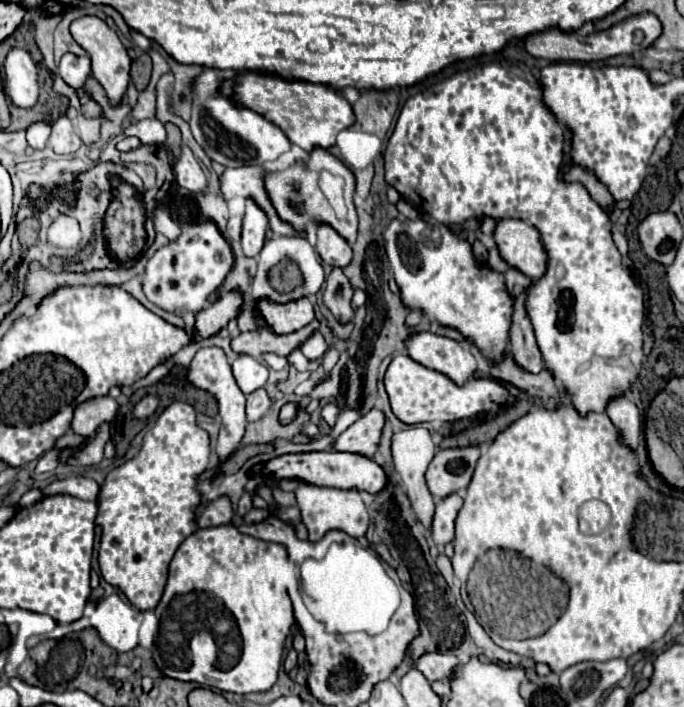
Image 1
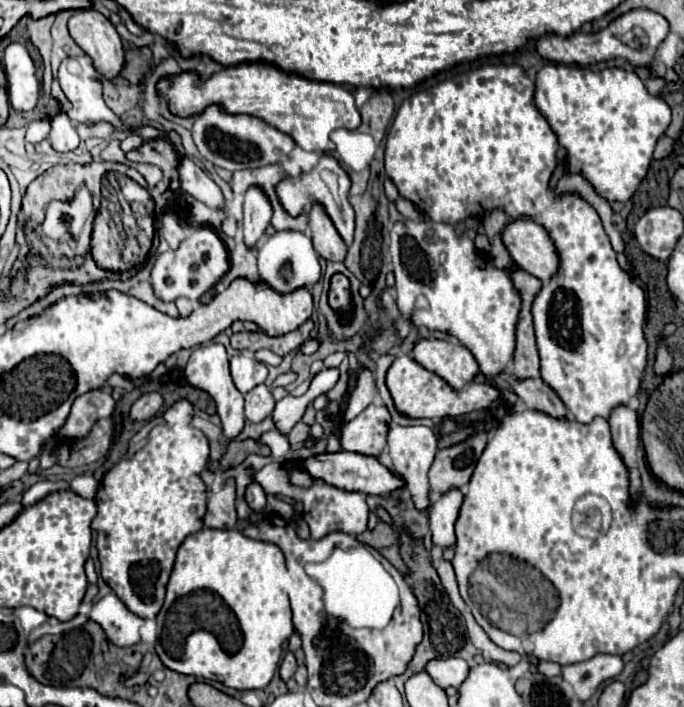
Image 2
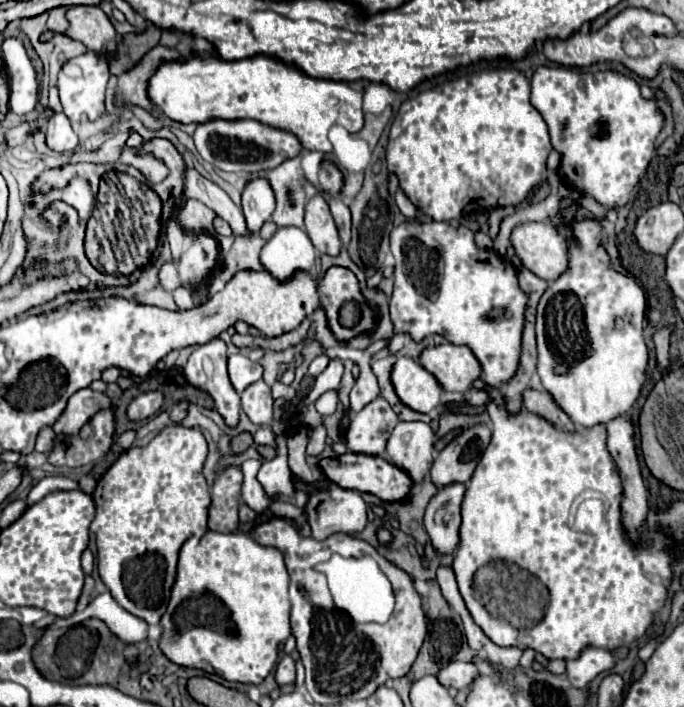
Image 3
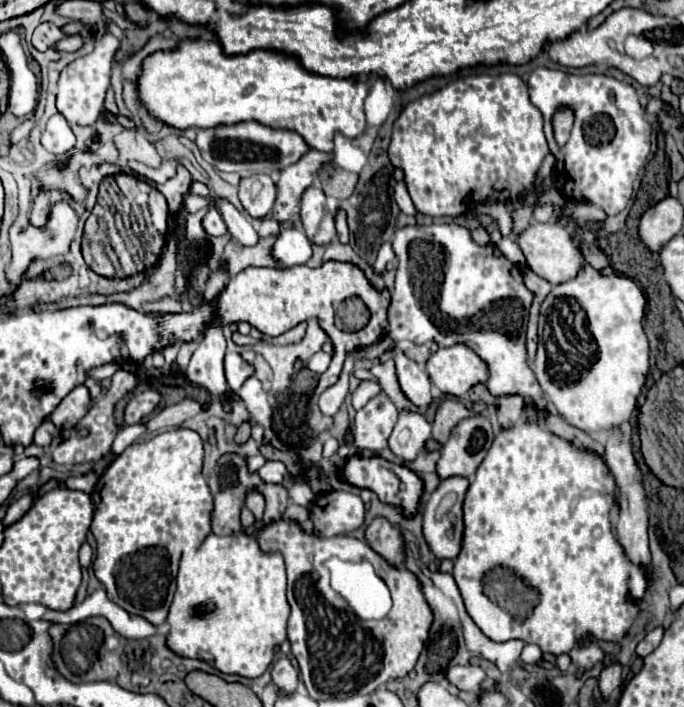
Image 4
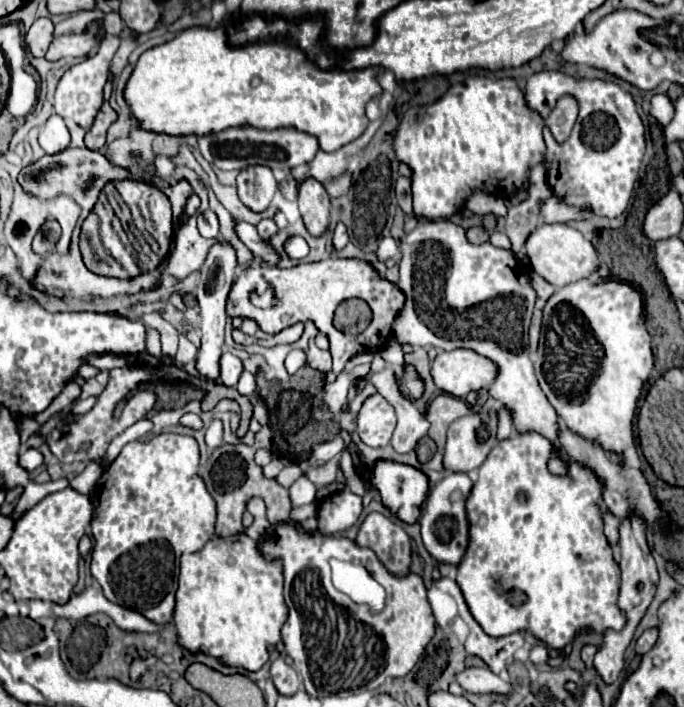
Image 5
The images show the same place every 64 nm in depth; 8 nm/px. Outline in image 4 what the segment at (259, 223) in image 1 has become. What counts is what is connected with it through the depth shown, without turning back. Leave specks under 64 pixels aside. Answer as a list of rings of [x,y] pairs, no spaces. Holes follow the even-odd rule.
[[[252,174],[240,182],[240,202],[254,220],[264,220],[276,200],[276,186],[270,174]]]

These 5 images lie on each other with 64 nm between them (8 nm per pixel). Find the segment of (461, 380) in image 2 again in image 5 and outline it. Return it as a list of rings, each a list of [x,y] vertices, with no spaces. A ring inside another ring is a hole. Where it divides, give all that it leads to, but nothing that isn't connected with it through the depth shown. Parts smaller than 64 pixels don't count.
[[[468,348],[440,352],[430,366],[436,388],[456,398],[466,398],[468,392],[488,388],[496,378],[496,366]]]

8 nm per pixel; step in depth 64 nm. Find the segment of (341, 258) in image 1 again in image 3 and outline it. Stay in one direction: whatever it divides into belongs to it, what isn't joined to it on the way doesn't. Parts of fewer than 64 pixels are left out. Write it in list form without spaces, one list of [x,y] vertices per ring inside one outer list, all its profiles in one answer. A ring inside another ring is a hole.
[[[316,196],[308,202],[306,206],[306,232],[314,244],[314,248],[320,254],[328,254],[328,256],[338,256],[342,242],[336,230],[336,224],[332,220],[332,214],[328,210],[328,204],[324,200],[324,196]]]

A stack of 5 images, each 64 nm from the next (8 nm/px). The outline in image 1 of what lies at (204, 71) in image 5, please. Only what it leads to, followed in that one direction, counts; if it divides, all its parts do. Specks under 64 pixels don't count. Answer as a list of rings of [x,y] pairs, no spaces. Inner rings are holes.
[[[244,72],[240,80],[224,80],[222,94],[232,96],[238,104],[248,106],[262,114],[266,120],[276,124],[292,144],[310,152],[314,146],[330,148],[336,140],[336,134],[350,124],[354,124],[354,114],[350,102],[342,98],[334,88],[310,84],[310,82],[290,82],[280,76]]]

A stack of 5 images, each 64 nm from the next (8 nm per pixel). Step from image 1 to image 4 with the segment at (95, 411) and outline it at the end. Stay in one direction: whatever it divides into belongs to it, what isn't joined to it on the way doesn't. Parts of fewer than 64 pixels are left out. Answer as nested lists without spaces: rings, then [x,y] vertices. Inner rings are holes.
[[[86,386],[74,388],[60,406],[50,414],[50,420],[56,428],[76,428],[76,424],[86,416],[88,408],[92,408],[94,400],[90,398],[90,392]]]

